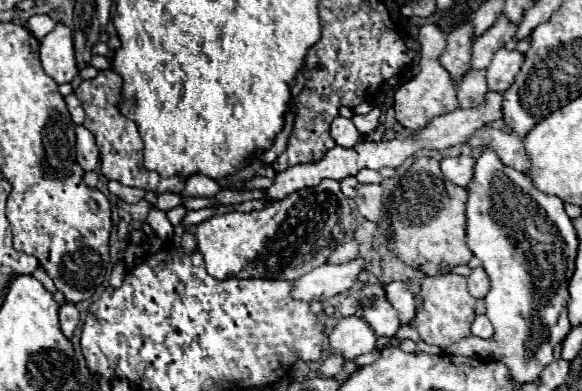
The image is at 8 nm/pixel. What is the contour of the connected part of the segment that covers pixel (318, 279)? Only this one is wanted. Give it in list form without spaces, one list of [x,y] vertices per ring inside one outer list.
[[[354,259],[344,265],[324,263],[292,283],[292,299],[300,299],[306,303],[326,301],[350,289],[362,269],[366,269],[362,259]]]

